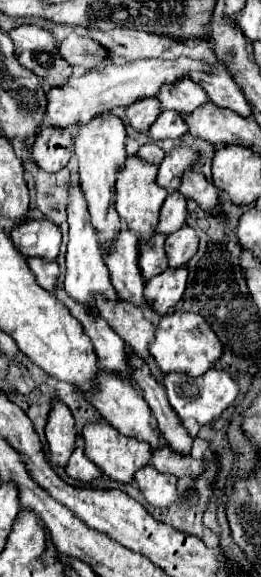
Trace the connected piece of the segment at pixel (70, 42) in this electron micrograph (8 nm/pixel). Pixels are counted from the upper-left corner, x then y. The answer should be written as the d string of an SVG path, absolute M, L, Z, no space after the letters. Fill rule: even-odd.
M70 34L62 42L58 42L58 54L70 64L80 66L84 70L92 70L102 66L108 60L108 52L100 48L94 40L90 40L84 34Z

